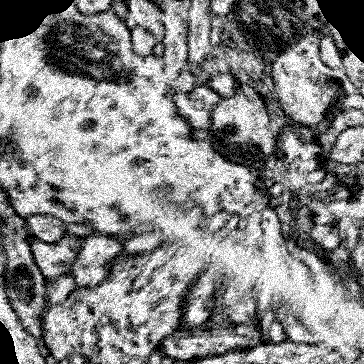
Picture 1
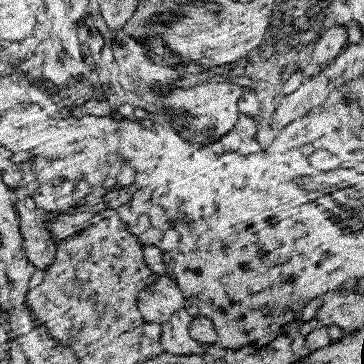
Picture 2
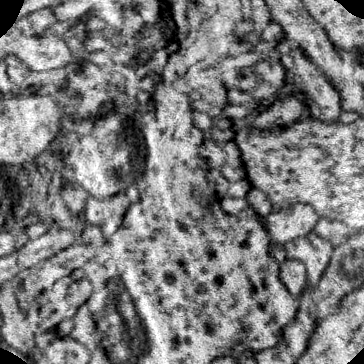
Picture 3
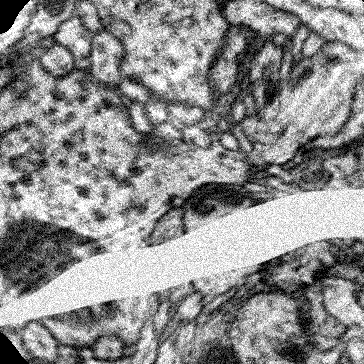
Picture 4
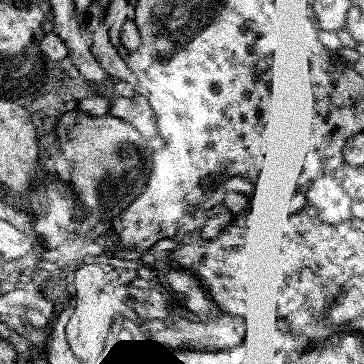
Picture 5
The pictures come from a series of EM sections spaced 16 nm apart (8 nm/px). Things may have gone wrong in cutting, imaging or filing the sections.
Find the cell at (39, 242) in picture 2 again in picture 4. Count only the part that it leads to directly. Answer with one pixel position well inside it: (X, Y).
(265, 18)

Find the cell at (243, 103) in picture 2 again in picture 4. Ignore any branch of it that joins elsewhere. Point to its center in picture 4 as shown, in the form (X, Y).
(190, 307)

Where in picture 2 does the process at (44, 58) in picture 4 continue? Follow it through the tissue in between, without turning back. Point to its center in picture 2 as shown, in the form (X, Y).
(202, 329)

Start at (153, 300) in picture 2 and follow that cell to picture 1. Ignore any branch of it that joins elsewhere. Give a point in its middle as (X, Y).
(91, 268)

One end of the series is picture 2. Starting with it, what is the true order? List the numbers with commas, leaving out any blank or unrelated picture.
2, 3, 1, 5, 4

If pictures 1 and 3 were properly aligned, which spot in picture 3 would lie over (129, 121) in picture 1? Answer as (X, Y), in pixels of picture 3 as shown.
(147, 252)

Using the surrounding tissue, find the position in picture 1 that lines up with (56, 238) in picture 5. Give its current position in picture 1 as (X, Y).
(306, 163)

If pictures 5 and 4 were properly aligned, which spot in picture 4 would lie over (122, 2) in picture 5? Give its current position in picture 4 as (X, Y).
(84, 363)

